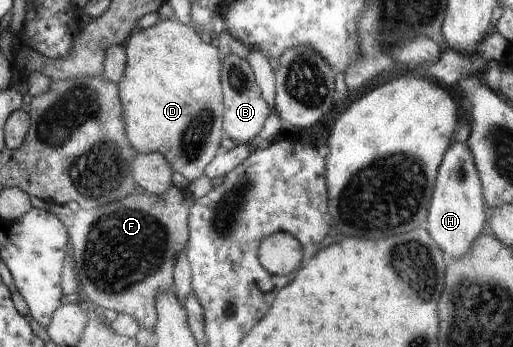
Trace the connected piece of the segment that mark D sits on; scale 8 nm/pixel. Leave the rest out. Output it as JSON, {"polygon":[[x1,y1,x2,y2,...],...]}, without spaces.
{"polygon":[[175,18,168,20,160,20,156,26,150,29,137,30,126,43,126,73,122,78,119,88,119,98,124,106,124,124,127,126,127,136,128,140,131,141,134,149,141,154,150,153,161,153,168,164,174,171,180,172,189,182,194,182,198,180,200,176,205,176,206,168,208,164,212,163,212,160,216,159,221,151,220,144,222,144,222,138,226,137,225,127,224,127,224,116,225,116,225,106,224,106,224,94,223,94,223,81,221,78,221,72,223,68,224,57,220,53,220,50,216,46,212,46,210,43,210,38,205,36,205,31,201,30,194,23,182,24,178,22]]}

